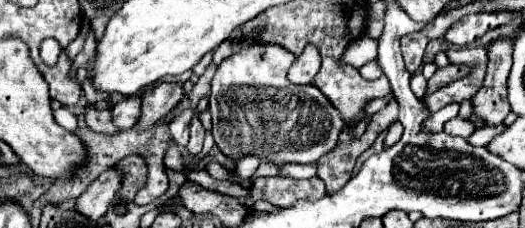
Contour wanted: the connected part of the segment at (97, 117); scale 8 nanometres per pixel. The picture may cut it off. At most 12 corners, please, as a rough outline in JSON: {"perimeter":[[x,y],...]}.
{"perimeter":[[86,105],[86,123],[100,133],[116,133],[108,109]]}

